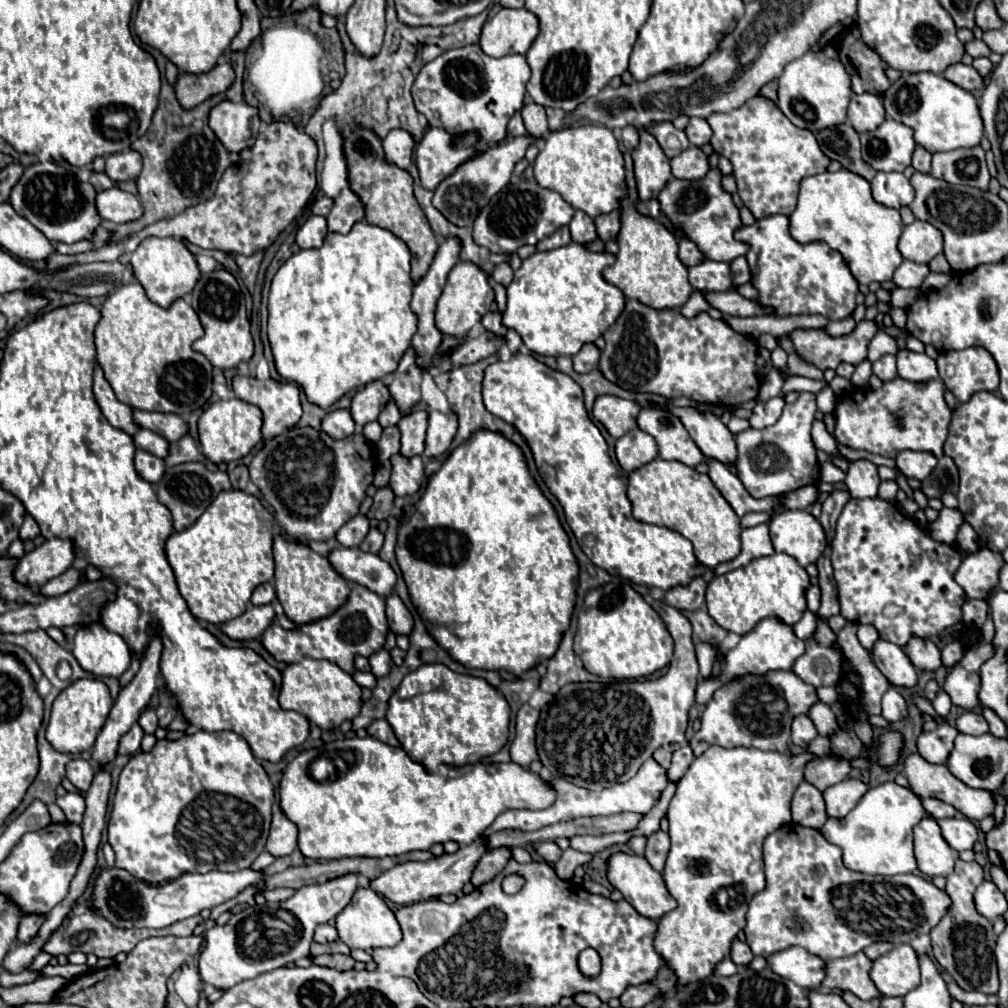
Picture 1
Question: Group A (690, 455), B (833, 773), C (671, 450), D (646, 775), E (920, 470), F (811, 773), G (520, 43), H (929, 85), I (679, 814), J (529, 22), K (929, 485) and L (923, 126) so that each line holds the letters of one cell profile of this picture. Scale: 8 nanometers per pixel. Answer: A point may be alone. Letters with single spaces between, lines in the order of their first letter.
A C
B F
D
E
G J
H L
I
K

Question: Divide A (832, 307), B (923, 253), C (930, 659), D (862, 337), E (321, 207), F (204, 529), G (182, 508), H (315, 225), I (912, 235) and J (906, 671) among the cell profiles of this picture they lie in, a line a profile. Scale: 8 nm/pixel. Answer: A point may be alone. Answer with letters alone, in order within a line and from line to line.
A
B I
C
D
E
F
G
H
J

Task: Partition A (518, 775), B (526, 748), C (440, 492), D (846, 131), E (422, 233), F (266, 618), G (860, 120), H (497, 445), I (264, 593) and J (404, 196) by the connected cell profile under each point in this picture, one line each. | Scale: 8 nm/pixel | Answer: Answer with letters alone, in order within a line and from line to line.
A
B
C H
D
E J
F
G
I

